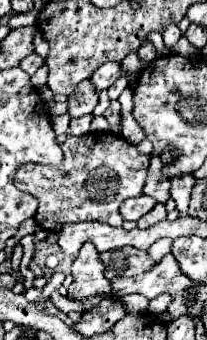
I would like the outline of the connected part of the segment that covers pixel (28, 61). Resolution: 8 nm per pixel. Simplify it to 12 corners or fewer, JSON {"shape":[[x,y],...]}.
{"shape":[[37,53],[21,59],[19,67],[33,75],[45,63]]}

